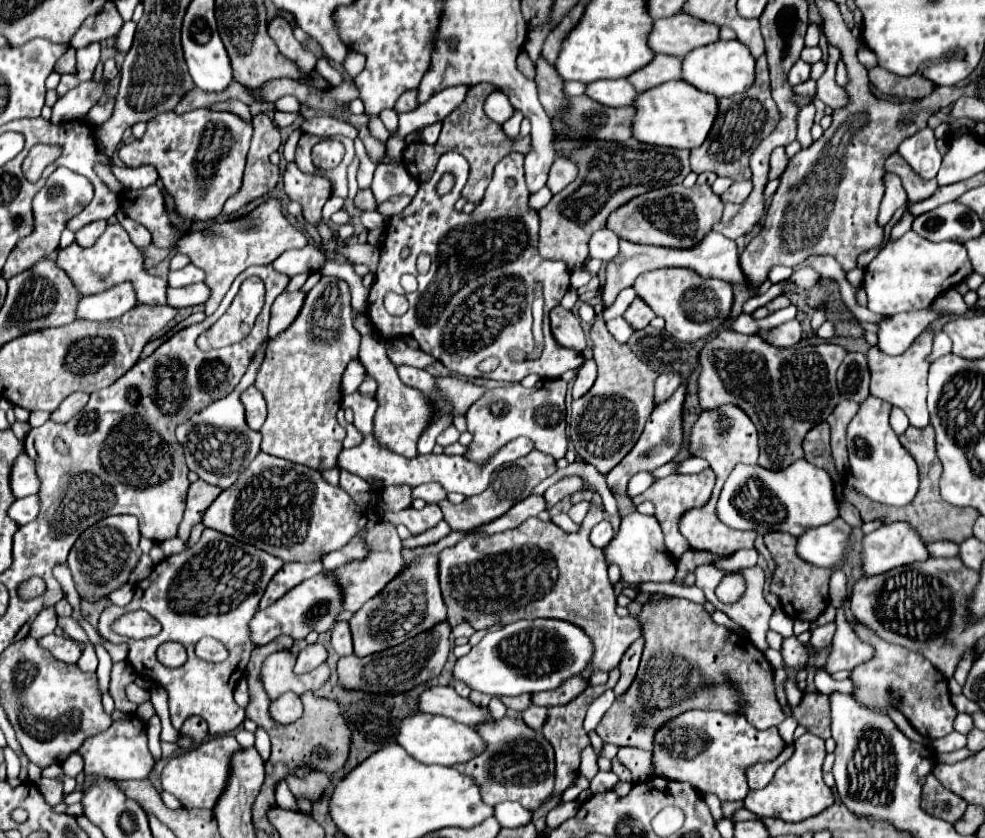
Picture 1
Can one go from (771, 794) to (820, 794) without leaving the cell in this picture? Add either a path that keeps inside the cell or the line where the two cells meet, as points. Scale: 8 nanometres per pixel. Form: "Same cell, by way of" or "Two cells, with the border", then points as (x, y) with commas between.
Same cell, by way of (796, 789)

